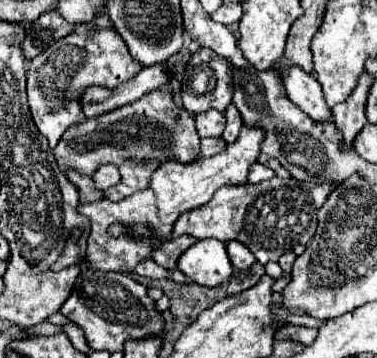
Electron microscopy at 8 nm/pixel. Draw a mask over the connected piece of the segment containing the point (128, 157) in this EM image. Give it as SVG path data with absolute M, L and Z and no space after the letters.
M157 88L133 104L69 126L55 146L53 156L63 172L65 168L75 168L85 176L93 176L101 164L119 166L121 181L104 193L112 201L113 194L131 196L137 190L145 190L151 174L167 160L179 160L183 164L195 160L199 156L199 136L193 116L175 104L167 88Z

